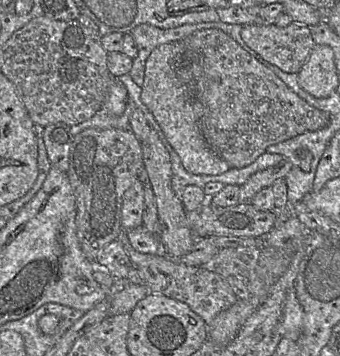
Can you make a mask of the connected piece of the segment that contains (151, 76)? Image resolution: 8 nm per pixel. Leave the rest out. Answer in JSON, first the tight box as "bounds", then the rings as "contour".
{"bounds":[141,42,230,175],"contour":[[[178,42],[159,45],[145,63],[141,101],[153,114],[167,141],[178,154],[186,171],[195,175],[219,175],[230,169],[229,164],[207,144],[196,118],[196,102],[179,84],[176,70]]]}

